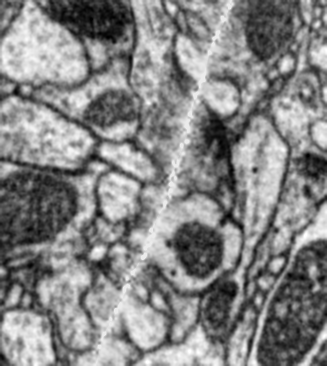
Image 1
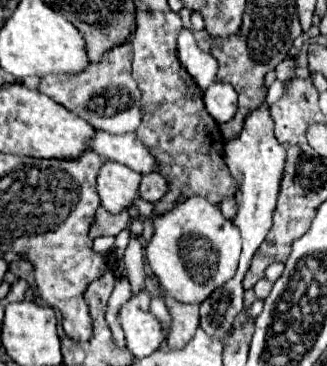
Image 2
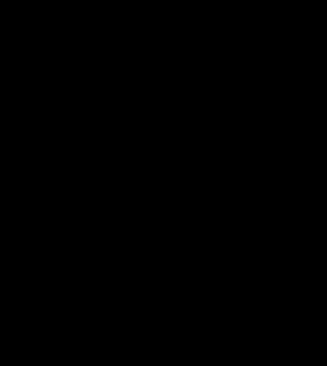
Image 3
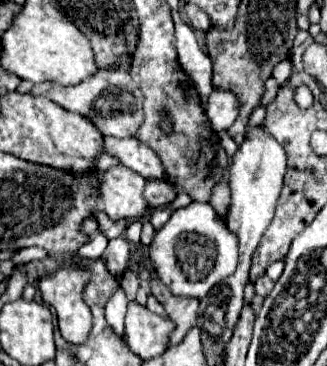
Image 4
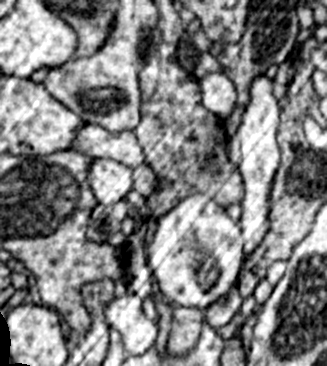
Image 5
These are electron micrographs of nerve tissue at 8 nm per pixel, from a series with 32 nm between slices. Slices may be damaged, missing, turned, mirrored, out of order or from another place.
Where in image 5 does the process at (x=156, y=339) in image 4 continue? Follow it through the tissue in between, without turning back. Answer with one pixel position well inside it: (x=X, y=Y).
(x=125, y=315)

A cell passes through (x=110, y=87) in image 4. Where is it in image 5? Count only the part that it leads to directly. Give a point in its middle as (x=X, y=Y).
(x=104, y=90)

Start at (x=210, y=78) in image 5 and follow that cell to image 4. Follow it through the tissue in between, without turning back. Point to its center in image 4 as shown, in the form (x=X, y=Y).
(x=222, y=109)

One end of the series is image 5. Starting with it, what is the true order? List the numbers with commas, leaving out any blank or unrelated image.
5, 2, 1, 4

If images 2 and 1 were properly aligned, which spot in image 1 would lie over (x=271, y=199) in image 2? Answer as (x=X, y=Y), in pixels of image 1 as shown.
(x=273, y=193)

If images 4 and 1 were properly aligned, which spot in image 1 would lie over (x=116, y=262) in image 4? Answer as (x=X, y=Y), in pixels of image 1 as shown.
(x=116, y=269)

